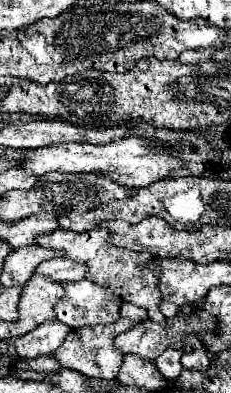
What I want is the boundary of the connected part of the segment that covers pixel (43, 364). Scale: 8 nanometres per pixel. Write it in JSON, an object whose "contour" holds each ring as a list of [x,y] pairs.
{"contour":[[[50,355],[50,357],[32,359],[32,367],[34,367],[36,371],[44,371],[44,373],[48,373],[48,371],[56,371],[60,365],[58,365],[58,363],[56,363],[56,359]]]}

